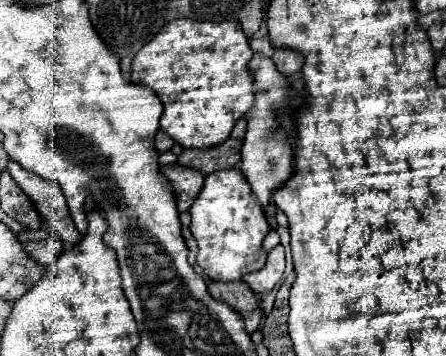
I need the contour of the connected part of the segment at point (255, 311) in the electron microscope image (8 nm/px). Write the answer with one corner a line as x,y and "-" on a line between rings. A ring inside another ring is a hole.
238,280
238,282
210,282
208,292
216,300
230,304
244,316
246,332
252,334
254,330
258,330
260,320
262,320
262,310
258,304
258,296
252,292
252,288
248,288
248,284
244,284
242,280

